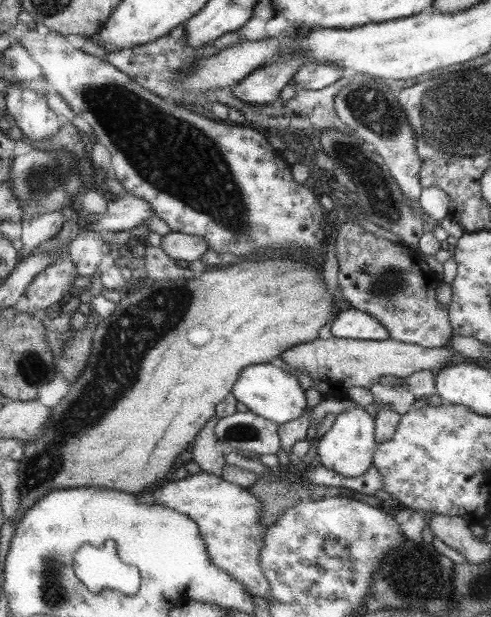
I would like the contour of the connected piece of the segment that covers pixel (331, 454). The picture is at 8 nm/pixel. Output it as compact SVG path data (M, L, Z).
M357 404L342 411L335 417L331 429L317 442L317 459L328 470L336 471L344 477L360 477L368 469L373 468L373 460L376 458L377 437L376 421L374 417L364 411Z

